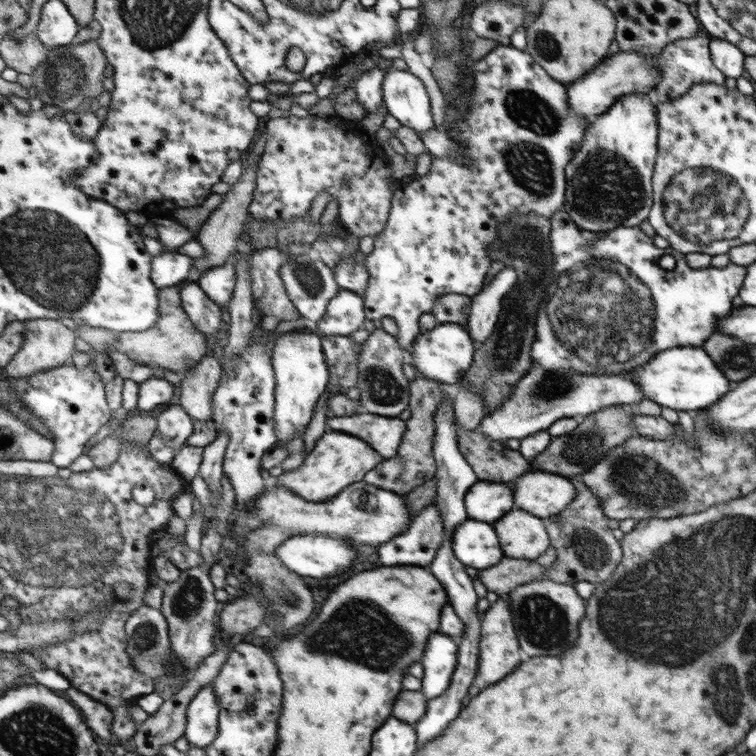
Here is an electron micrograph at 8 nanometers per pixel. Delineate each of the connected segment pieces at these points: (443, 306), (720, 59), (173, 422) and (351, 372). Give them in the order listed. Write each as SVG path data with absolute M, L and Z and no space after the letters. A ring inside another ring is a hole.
M443 294L434 302L432 314L439 323L466 324L471 318L472 297L464 294Z
M712 38L710 53L714 64L726 78L738 79L745 74L745 56L734 44Z
M169 404L160 411L160 434L164 434L168 446L174 446L175 452L186 446L188 438L194 432L193 418L190 418L181 405Z
M326 335L323 338L323 347L327 351L327 361L331 369L331 383L328 384L329 396L338 393L345 394L351 386L356 386L359 382L359 364L360 354L363 354L363 349L360 344L352 341L350 336L330 336Z

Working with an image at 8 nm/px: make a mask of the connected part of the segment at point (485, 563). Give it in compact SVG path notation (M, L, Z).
M468 519L454 529L452 548L462 564L479 571L502 562L504 554L492 526L486 521Z

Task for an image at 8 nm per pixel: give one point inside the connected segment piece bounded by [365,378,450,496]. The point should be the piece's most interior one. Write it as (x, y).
(414, 464)

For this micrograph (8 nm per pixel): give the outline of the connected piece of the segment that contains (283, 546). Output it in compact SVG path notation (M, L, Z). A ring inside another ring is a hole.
M306 535L290 536L277 547L275 556L287 566L292 572L299 573L300 576L312 576L312 578L324 578L328 574L342 572L352 566L354 558L358 556L358 551L354 547L346 544L346 540L336 540L328 535Z

